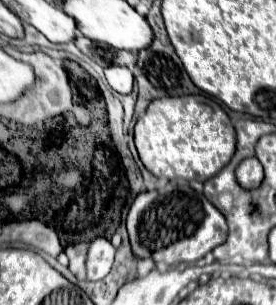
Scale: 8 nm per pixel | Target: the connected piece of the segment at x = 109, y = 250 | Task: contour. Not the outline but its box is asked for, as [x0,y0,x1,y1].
[87,238,115,280]

